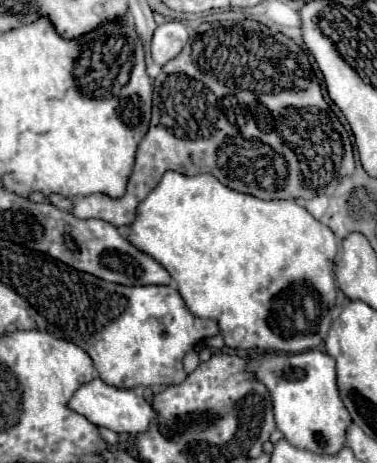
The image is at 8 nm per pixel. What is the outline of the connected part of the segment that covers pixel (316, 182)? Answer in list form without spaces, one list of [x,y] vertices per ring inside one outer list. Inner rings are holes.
[[[223,20],[201,24],[181,54],[169,60],[163,66],[163,74],[153,80],[153,118],[147,134],[139,142],[127,192],[117,200],[111,200],[107,194],[75,198],[71,212],[77,218],[99,218],[113,226],[127,226],[135,218],[137,204],[157,186],[167,170],[177,170],[187,176],[209,172],[221,184],[261,200],[307,200],[315,194],[333,194],[341,176],[353,174],[355,160],[349,134],[325,102],[307,54],[293,40],[259,22]],[[273,150],[283,156],[285,162],[273,162]],[[295,154],[303,158],[309,168],[295,168]]]

